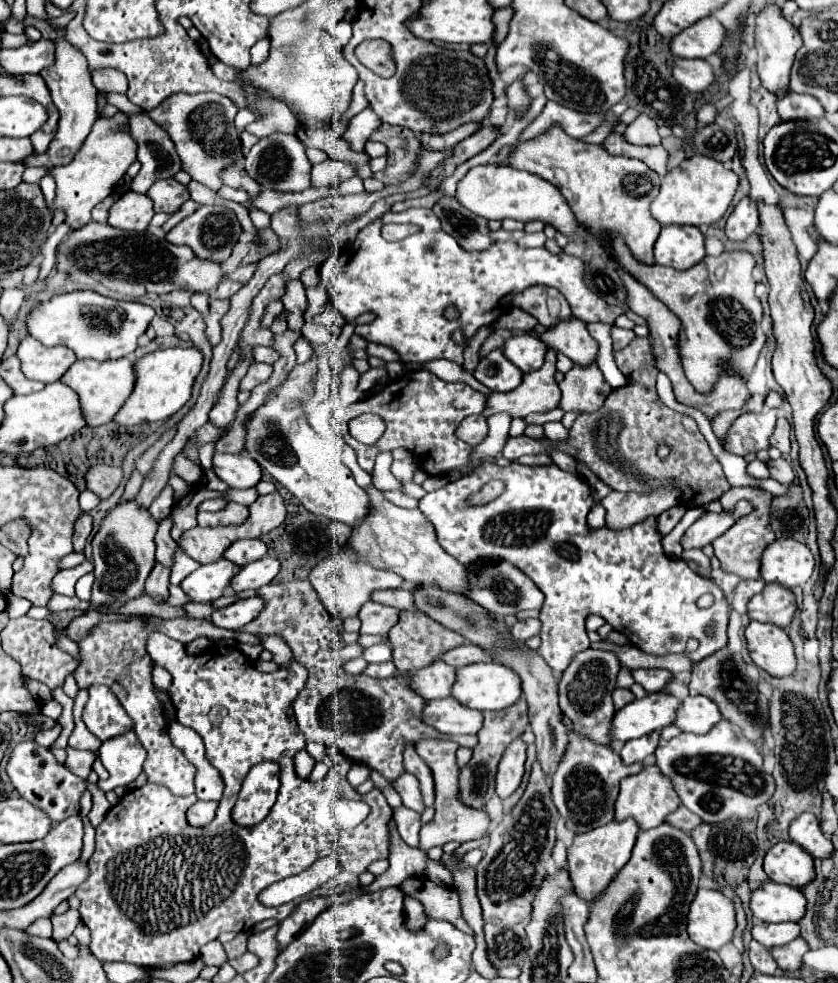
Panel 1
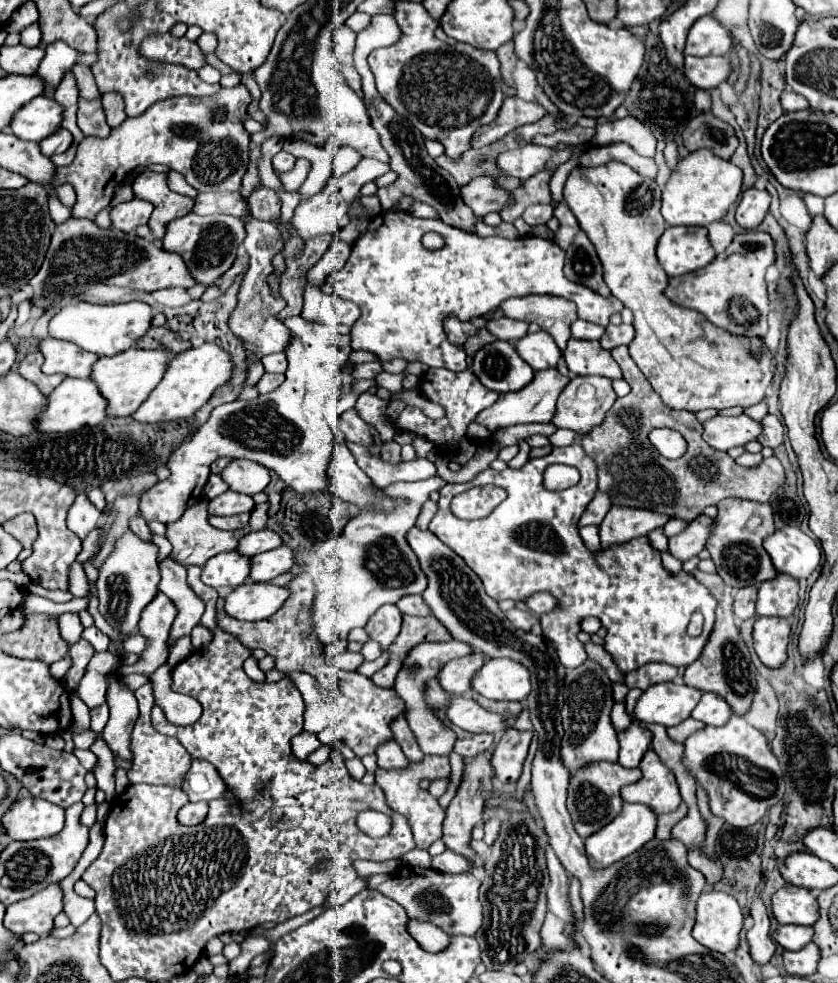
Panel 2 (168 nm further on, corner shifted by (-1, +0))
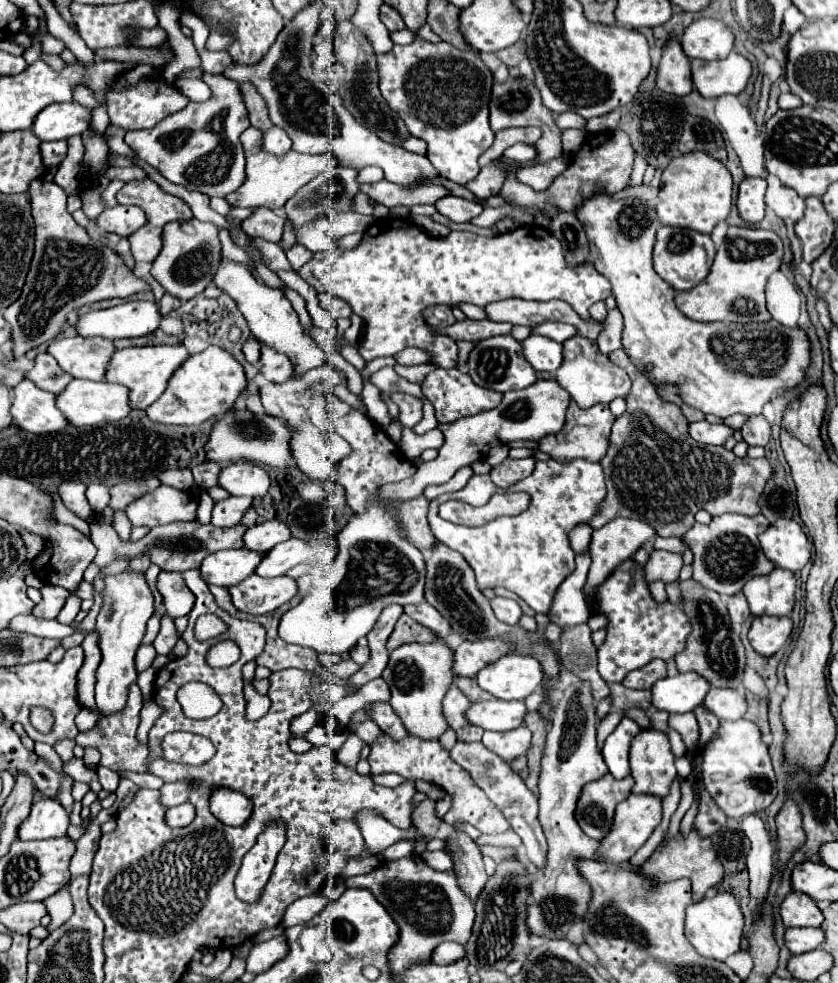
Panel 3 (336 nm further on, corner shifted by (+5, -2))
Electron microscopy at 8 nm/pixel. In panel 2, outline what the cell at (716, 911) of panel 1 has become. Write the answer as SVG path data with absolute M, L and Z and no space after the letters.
M705 891L697 899L697 921L693 937L711 951L727 953L737 949L743 927L741 907L735 897L721 891Z

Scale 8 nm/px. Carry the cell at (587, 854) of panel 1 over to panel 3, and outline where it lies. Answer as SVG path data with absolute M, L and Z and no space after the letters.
M631 793L625 801L621 801L617 805L615 811L615 823L611 833L607 833L607 837L601 841L601 849L599 849L599 861L601 863L621 863L621 861L629 861L635 851L649 839L649 835L653 833L653 829L661 823L661 797L655 795L647 795L647 793Z

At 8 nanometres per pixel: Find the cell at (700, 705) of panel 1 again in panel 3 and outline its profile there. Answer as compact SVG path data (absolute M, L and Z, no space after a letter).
M713 687L707 693L703 705L707 709L713 709L713 713L717 713L717 717L721 717L723 721L737 721L747 713L747 699L735 689Z

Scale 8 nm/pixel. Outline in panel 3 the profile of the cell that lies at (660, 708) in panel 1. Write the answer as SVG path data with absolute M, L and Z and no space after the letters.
M677 673L675 677L665 677L657 681L651 689L653 707L663 709L667 713L687 713L703 703L709 681L699 673Z

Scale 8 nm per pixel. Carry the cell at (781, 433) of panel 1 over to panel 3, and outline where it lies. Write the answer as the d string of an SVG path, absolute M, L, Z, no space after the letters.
M763 415L749 417L741 427L741 435L749 445L765 447L771 439L771 425L767 423L767 419Z

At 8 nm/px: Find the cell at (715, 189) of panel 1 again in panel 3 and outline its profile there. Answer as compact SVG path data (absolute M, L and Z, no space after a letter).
M705 153L679 155L661 173L657 217L663 225L687 227L709 235L713 227L725 221L731 211L731 187L731 173L717 159Z

